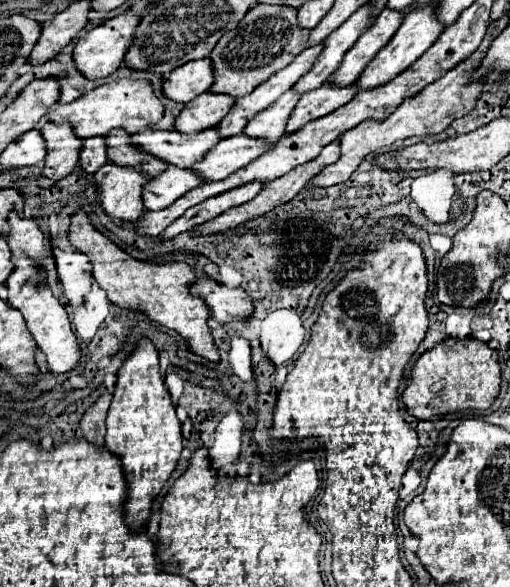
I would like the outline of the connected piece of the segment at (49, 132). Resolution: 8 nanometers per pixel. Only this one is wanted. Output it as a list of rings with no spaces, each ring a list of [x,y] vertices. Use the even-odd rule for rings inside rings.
[[[46,121],[40,131],[46,139],[46,149],[48,149],[42,175],[48,177],[52,183],[56,183],[78,165],[84,139],[80,139],[74,133],[70,123],[56,125],[52,121]]]

